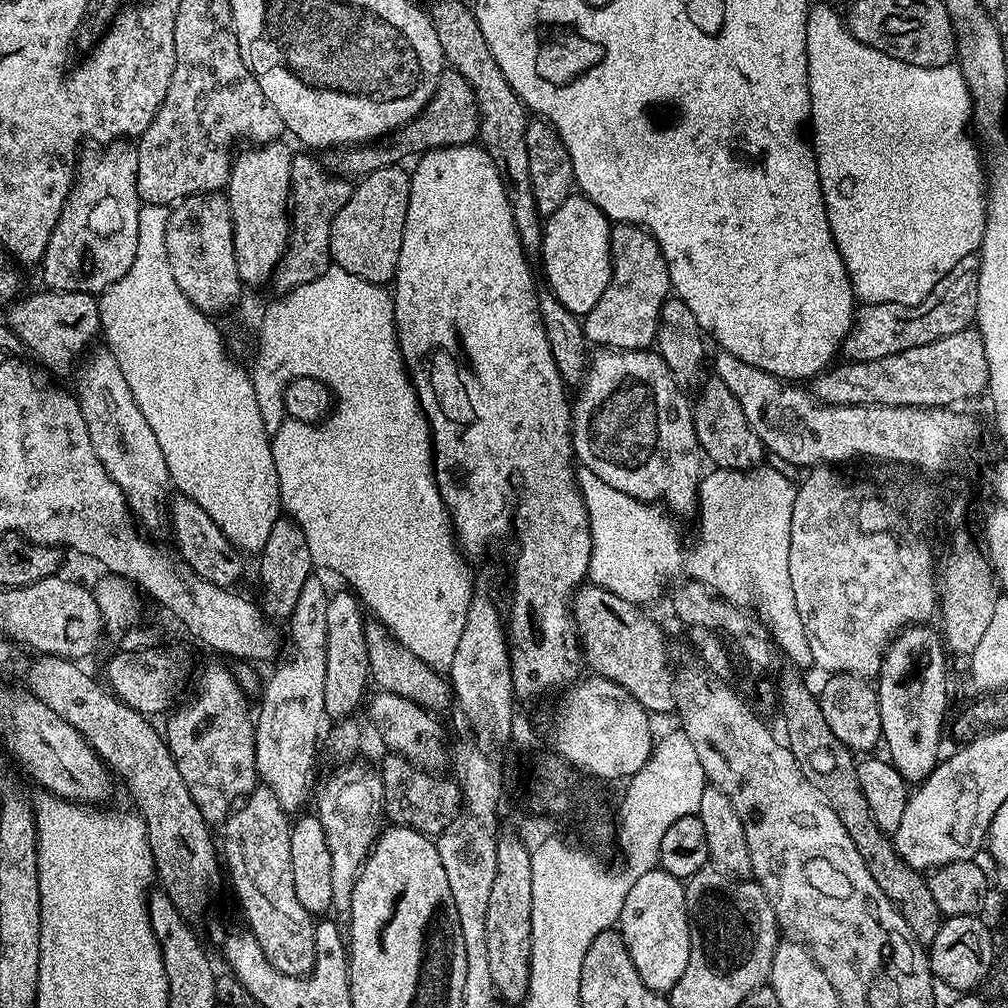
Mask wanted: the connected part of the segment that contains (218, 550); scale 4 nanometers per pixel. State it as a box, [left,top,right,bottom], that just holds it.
[170,494,244,589]

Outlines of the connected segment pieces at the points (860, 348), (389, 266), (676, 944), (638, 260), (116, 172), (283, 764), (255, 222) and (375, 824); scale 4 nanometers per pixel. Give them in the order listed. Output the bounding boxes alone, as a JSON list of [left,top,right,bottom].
[[842,254,980,361],[330,166,412,286],[618,866,690,993],[583,224,672,350],[44,142,142,292],[254,574,329,814],[226,142,293,285],[314,762,386,918]]

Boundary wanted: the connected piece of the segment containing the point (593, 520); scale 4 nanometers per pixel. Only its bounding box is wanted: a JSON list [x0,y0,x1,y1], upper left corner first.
[576,466,814,669]

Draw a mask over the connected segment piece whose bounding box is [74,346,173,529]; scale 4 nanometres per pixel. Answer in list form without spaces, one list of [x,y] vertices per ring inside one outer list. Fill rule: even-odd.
[[[100,346],[89,351],[79,361],[74,372],[75,380],[74,395],[82,410],[82,418],[86,418],[86,430],[90,430],[90,443],[94,446],[94,454],[98,454],[98,462],[102,462],[102,466],[106,466],[106,474],[110,474],[110,478],[118,482],[122,494],[128,498],[128,509],[145,529],[160,528],[163,524],[165,527],[166,505],[170,500],[168,488],[173,487],[172,476],[168,472],[162,446],[158,446],[158,438],[154,438],[154,430],[150,430],[150,422],[146,422],[146,414],[138,410],[138,402],[134,402],[134,394],[130,386],[126,386],[122,366],[118,366],[114,354],[107,347]]]

